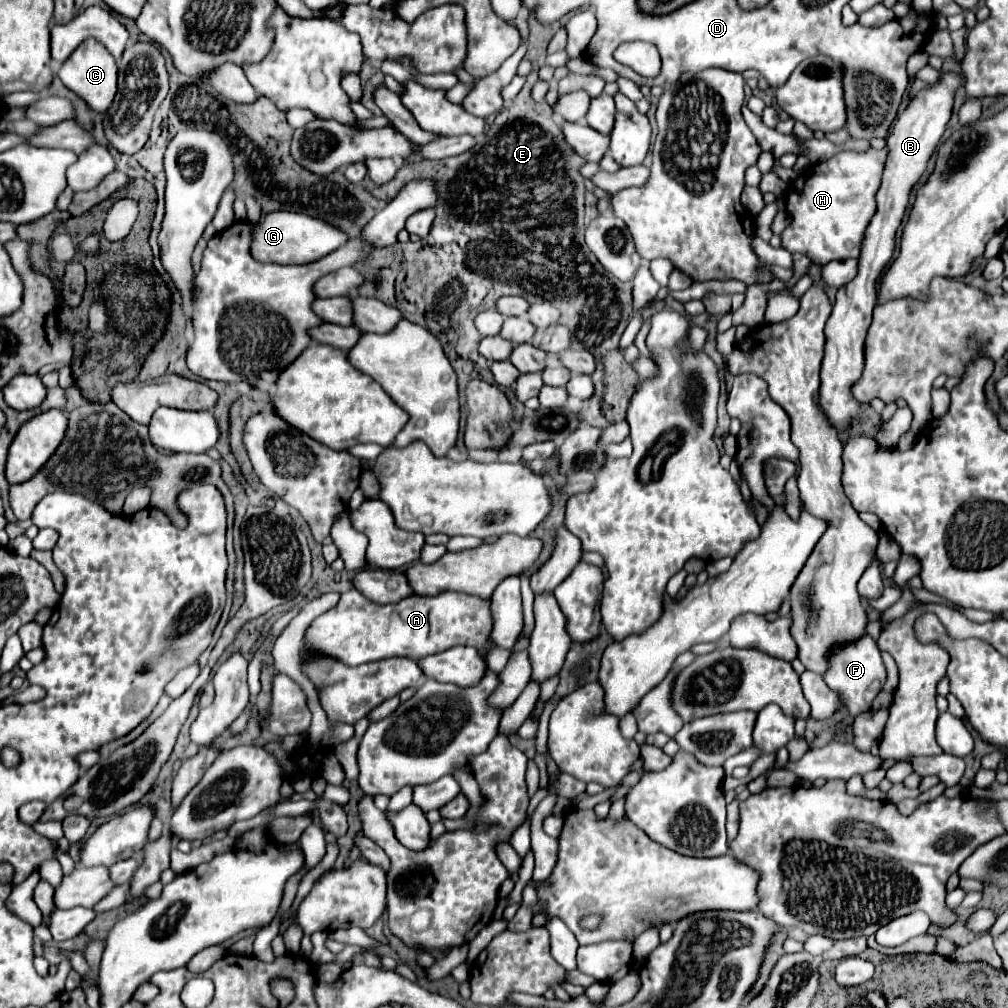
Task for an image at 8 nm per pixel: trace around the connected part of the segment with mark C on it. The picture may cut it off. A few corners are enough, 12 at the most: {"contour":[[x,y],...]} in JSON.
{"contour":[[95,40],[83,42],[57,76],[91,110],[117,94],[117,64]]}

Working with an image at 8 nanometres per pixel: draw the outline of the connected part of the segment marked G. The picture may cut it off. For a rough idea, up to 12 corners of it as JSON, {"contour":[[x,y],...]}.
{"contour":[[297,212],[253,222],[257,262],[309,264],[347,236]]}

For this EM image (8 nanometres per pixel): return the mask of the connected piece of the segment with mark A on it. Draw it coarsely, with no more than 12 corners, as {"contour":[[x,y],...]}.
{"contour":[[357,590],[315,618],[305,644],[347,666],[497,648],[489,600]]}

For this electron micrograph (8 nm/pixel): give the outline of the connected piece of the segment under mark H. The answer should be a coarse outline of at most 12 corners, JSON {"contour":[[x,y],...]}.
{"contour":[[843,150],[787,188],[781,242],[859,256],[887,150]]}

